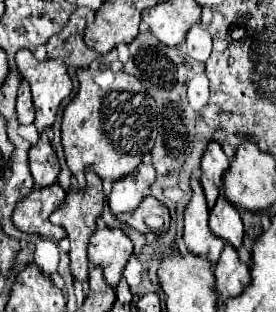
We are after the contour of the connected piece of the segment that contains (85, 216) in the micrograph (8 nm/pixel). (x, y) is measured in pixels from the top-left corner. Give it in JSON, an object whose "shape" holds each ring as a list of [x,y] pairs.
{"shape":[[[88,171],[86,173],[86,181],[88,181],[86,191],[70,191],[66,195],[66,201],[52,215],[52,223],[64,227],[66,233],[68,233],[68,239],[70,239],[70,253],[68,253],[70,255],[70,269],[72,269],[74,279],[82,281],[84,289],[88,289],[88,283],[86,283],[88,281],[86,251],[88,251],[88,245],[90,245],[90,237],[96,231],[96,219],[100,217],[102,207],[104,207],[104,195],[102,195],[102,181],[100,181],[100,177],[96,177],[96,173],[92,173],[92,171]]]}

